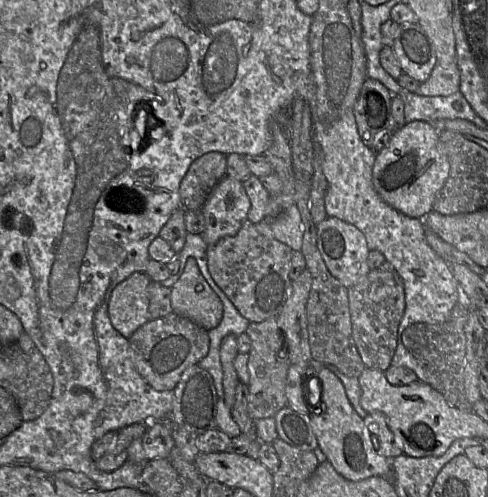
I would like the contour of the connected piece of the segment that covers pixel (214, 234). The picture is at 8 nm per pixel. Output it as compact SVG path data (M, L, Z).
M224 176L200 209L205 218L205 229L200 235L206 244L236 235L247 219L250 206L243 182Z

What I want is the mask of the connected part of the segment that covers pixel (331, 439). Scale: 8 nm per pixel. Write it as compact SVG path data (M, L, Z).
M313 361L312 367L321 378L318 379L318 392L321 395L321 402L325 403L323 412L309 415L318 447L325 453L336 471L348 480L357 481L376 475L389 475L392 459L375 450L369 439L371 432L349 401L342 381L321 362Z

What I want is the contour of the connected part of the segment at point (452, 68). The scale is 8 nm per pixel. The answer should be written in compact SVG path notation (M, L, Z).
M456 62L448 67L438 63L430 77L418 87L416 94L421 96L449 96L459 90L460 71Z

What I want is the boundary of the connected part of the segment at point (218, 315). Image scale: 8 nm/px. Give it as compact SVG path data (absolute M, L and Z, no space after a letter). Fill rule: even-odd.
M194 258L187 260L182 275L171 288L171 306L174 313L191 319L208 331L217 327L222 320L223 304L202 276Z

